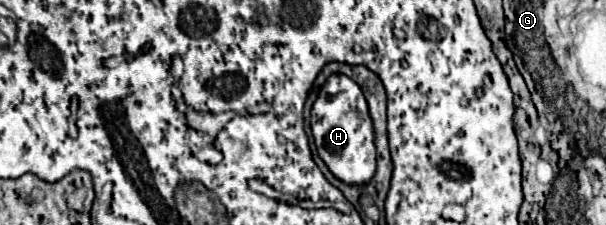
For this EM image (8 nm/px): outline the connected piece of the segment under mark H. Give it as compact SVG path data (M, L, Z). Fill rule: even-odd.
M330 74L310 112L310 126L318 154L330 172L346 184L366 184L374 176L376 168L374 126L368 110L364 110L360 104L366 104L366 100L358 84L344 74Z

